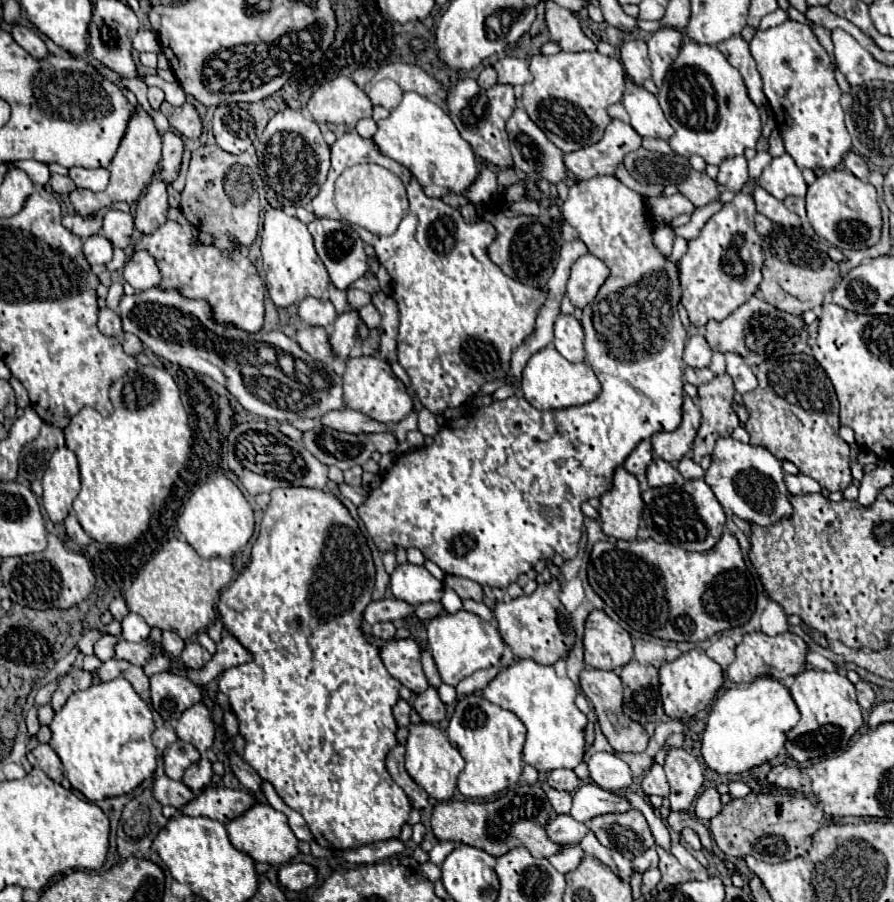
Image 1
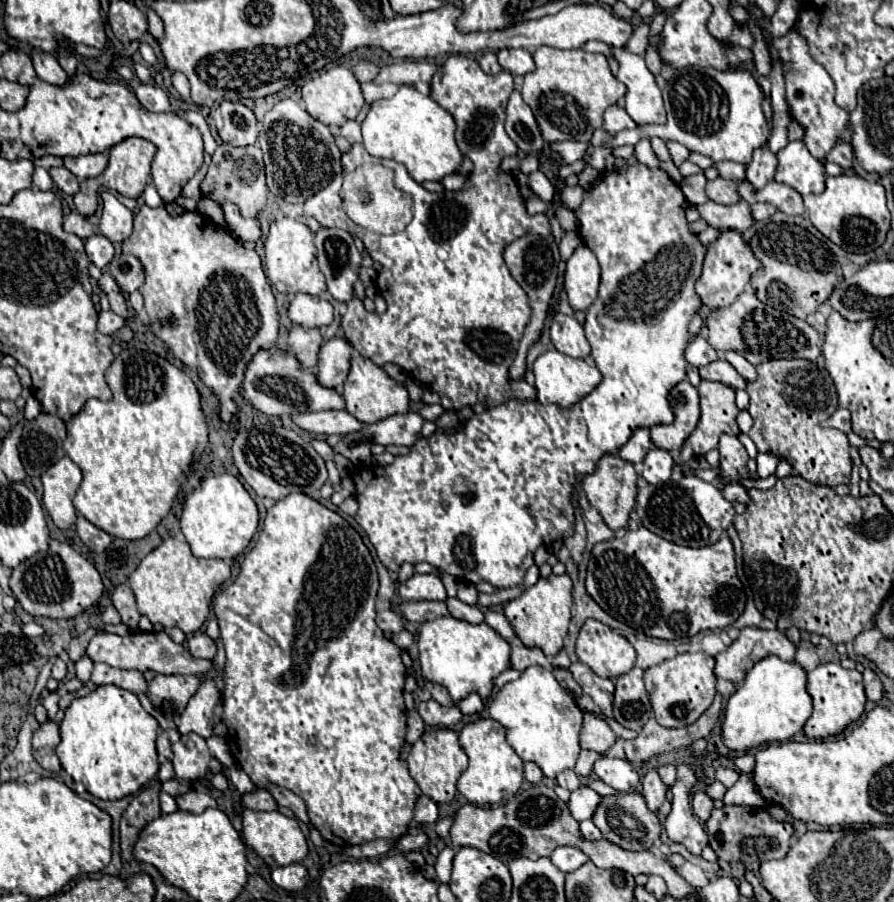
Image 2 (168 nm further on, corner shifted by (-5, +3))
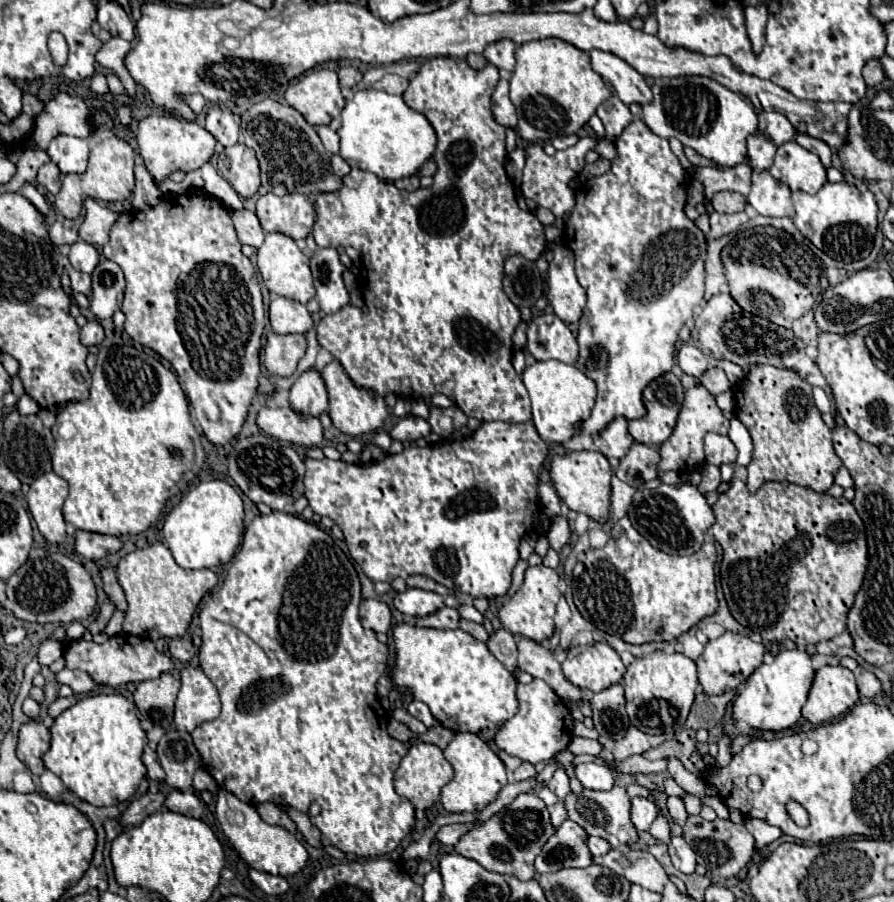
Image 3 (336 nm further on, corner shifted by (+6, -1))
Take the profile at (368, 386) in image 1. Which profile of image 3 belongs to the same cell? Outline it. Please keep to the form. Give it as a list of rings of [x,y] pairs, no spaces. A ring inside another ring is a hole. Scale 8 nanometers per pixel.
[[[333,360],[331,364],[327,364],[321,370],[321,378],[327,386],[327,394],[329,394],[329,416],[333,420],[333,426],[347,434],[347,436],[363,436],[369,432],[379,430],[385,424],[385,418],[389,416],[389,408],[385,404],[385,400],[381,396],[373,396],[371,392],[365,392],[363,388],[357,388],[349,376],[345,374],[345,370],[341,368],[341,364],[337,360]]]

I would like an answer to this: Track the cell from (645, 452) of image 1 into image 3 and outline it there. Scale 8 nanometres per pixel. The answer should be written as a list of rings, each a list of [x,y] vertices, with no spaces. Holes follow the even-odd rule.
[[[623,416],[613,418],[601,434],[595,436],[595,446],[599,452],[603,452],[607,458],[621,458],[631,448],[633,436],[629,436],[627,420]]]

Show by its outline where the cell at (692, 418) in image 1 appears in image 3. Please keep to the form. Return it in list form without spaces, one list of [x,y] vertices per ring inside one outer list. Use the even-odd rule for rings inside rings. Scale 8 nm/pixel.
[[[665,372],[651,380],[643,390],[645,416],[629,420],[629,434],[635,442],[647,446],[661,446],[673,432],[681,404],[683,386],[673,372]]]

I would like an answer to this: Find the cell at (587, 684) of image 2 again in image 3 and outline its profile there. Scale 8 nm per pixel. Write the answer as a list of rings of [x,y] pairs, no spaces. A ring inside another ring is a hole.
[[[519,638],[517,646],[519,646],[519,670],[529,672],[533,678],[541,678],[543,682],[547,682],[561,700],[583,698],[583,692],[577,686],[569,684],[569,680],[565,680],[561,664],[555,660],[549,648],[529,638]]]

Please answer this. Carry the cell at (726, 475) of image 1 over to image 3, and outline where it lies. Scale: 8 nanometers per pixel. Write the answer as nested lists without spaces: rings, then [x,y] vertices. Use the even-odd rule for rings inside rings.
[[[713,432],[705,436],[705,462],[707,464],[721,466],[735,460],[737,460],[737,448],[727,436],[713,434]]]

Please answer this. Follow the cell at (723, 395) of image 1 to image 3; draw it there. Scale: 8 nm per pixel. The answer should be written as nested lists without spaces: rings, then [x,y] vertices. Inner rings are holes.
[[[701,384],[685,390],[685,400],[677,418],[677,424],[673,428],[673,434],[669,436],[669,440],[665,440],[659,448],[661,454],[661,462],[659,462],[659,470],[677,470],[681,474],[693,472],[703,460],[703,436],[707,432],[717,432],[717,434],[727,434],[729,432],[729,420],[723,416],[723,412],[719,410],[719,406],[715,404],[715,398],[709,394],[709,390]]]

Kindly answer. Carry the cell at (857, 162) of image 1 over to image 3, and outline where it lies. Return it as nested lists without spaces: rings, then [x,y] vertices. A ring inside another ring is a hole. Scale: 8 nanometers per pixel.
[[[797,134],[797,136],[795,136],[795,142],[797,142],[799,146],[803,146],[805,150],[817,154],[817,156],[821,158],[821,162],[823,162],[825,168],[831,166],[831,148],[829,148],[825,142],[821,142],[821,140],[817,140],[817,138],[811,138],[811,136],[807,136],[807,134]]]

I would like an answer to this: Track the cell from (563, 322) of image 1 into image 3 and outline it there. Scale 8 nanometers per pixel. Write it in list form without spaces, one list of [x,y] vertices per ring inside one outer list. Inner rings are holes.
[[[535,316],[527,326],[527,350],[533,360],[559,360],[565,364],[577,362],[577,340],[571,330],[555,316]]]

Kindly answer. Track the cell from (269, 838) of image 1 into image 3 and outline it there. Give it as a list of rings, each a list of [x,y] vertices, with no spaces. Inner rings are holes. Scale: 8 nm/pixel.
[[[223,788],[217,794],[217,820],[227,840],[251,868],[275,876],[293,876],[301,868],[305,868],[307,850],[291,832],[287,832],[285,828],[265,824],[251,804],[237,800],[231,792],[225,792]]]

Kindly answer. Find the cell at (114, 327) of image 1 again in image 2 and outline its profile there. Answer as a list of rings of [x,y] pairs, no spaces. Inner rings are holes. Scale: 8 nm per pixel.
[[[102,310],[102,312],[100,312],[98,330],[100,330],[102,334],[114,334],[122,324],[124,324],[124,318],[120,318],[118,314],[114,314],[112,310]]]

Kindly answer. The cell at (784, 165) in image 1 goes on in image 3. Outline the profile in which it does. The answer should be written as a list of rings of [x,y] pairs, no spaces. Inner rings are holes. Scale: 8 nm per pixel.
[[[793,140],[777,148],[775,162],[769,172],[773,178],[785,182],[793,192],[803,190],[807,194],[815,194],[827,182],[827,170],[819,156],[793,144]]]

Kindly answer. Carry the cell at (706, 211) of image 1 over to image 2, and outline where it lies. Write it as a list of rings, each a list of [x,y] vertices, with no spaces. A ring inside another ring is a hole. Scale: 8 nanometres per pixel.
[[[738,182],[738,194],[750,204],[770,202],[776,204],[776,208],[784,214],[804,214],[802,196],[794,188],[788,188],[786,184],[780,182],[768,182],[760,192],[754,192],[752,184],[748,182]]]

